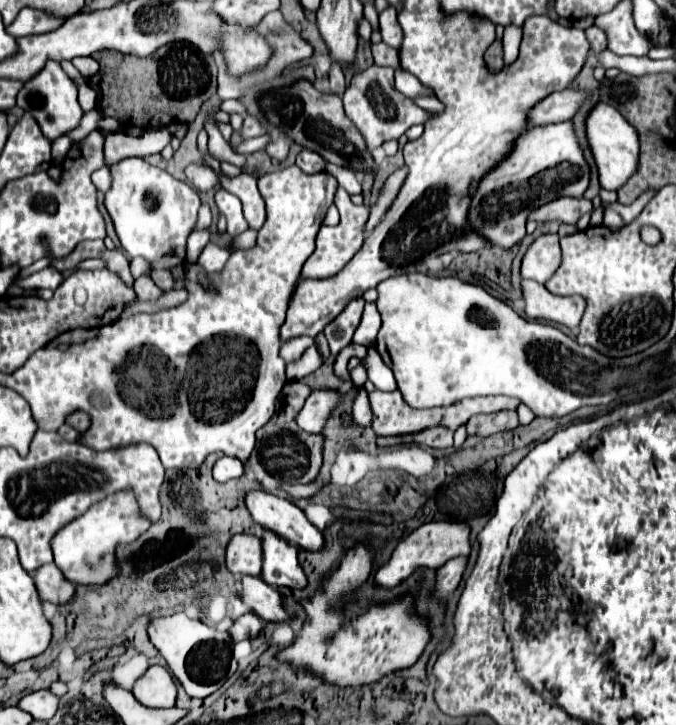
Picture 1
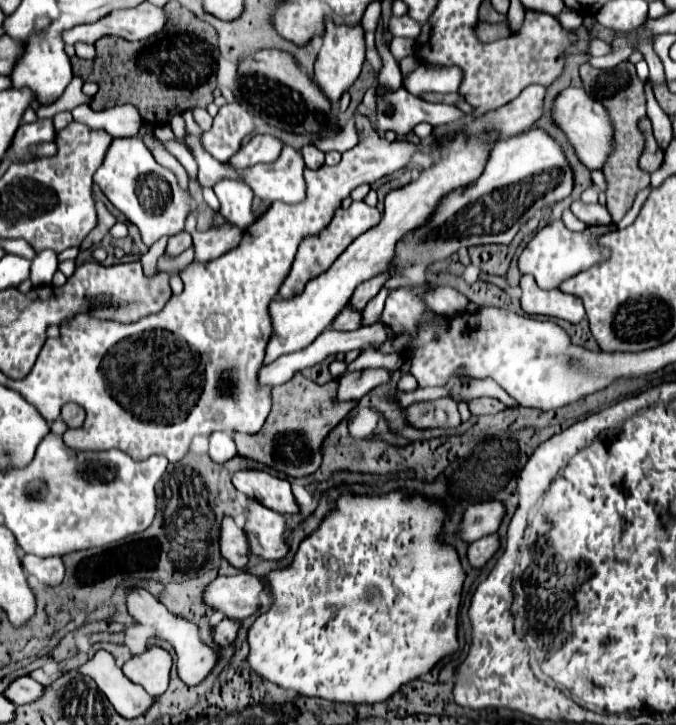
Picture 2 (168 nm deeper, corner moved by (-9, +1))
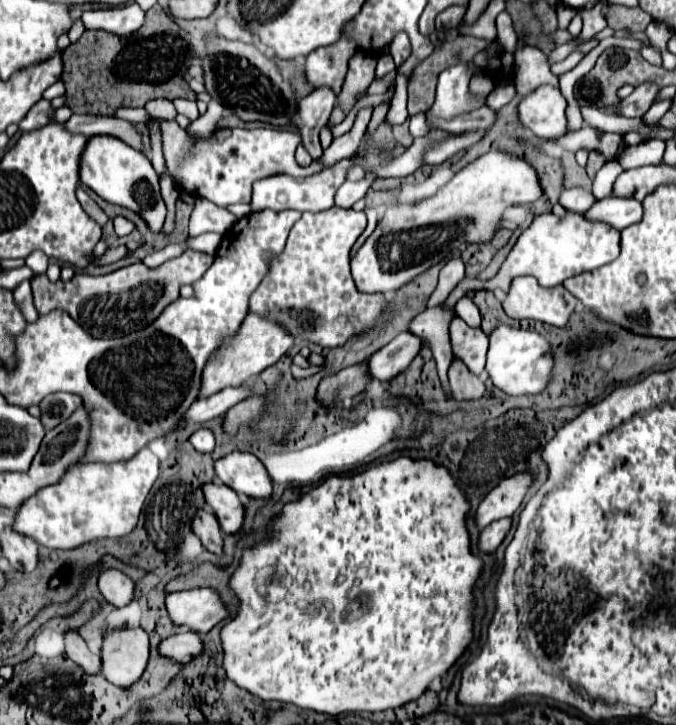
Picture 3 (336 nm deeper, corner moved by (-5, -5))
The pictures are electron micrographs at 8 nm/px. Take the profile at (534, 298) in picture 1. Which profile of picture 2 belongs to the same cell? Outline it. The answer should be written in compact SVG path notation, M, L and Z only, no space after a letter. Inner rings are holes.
M522 275L520 289L522 289L520 307L528 315L546 315L546 317L564 319L570 323L580 323L582 317L586 315L584 305L578 297L562 293L560 289L544 291L536 285L534 277L530 275Z

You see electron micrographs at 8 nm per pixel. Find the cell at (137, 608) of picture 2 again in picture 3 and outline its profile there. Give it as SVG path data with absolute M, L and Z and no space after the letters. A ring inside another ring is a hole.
M118 569L104 571L98 579L98 587L100 587L100 593L104 595L104 599L108 603L112 603L114 607L126 607L128 603L134 601L136 585L132 579L128 579Z

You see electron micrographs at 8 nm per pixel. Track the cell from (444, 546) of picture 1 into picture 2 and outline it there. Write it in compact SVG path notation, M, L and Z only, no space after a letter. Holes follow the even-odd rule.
M482 501L466 509L462 521L462 537L472 543L484 535L496 533L502 519L506 515L506 507L502 501Z

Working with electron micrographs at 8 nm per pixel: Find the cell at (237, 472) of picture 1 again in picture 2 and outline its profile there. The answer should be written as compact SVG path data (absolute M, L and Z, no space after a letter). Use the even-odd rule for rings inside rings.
M216 431L210 435L210 457L216 461L216 463L222 463L222 461L228 461L230 457L234 457L238 451L234 449L234 441L230 437L230 433L222 433L222 431Z

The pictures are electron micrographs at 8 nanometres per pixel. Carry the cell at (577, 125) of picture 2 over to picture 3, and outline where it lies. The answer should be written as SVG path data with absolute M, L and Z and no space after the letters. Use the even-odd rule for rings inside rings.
M542 85L522 99L518 113L526 129L546 141L554 141L568 133L566 107L568 103L558 87Z

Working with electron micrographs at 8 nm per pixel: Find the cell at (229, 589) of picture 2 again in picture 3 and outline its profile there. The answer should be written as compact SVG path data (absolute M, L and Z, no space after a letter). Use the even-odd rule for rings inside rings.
M212 587L170 593L166 597L166 607L176 625L186 625L198 633L206 633L216 623L230 617L226 603Z

